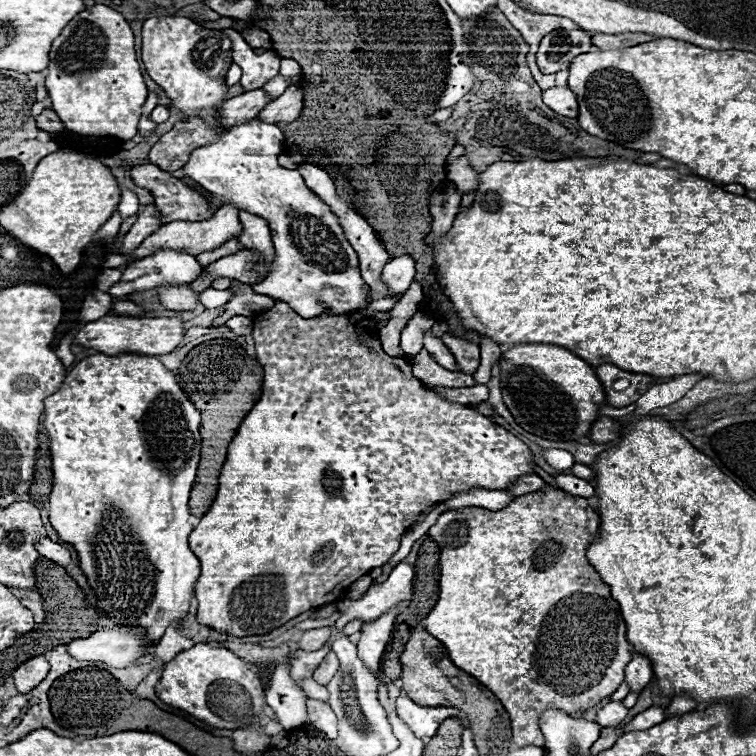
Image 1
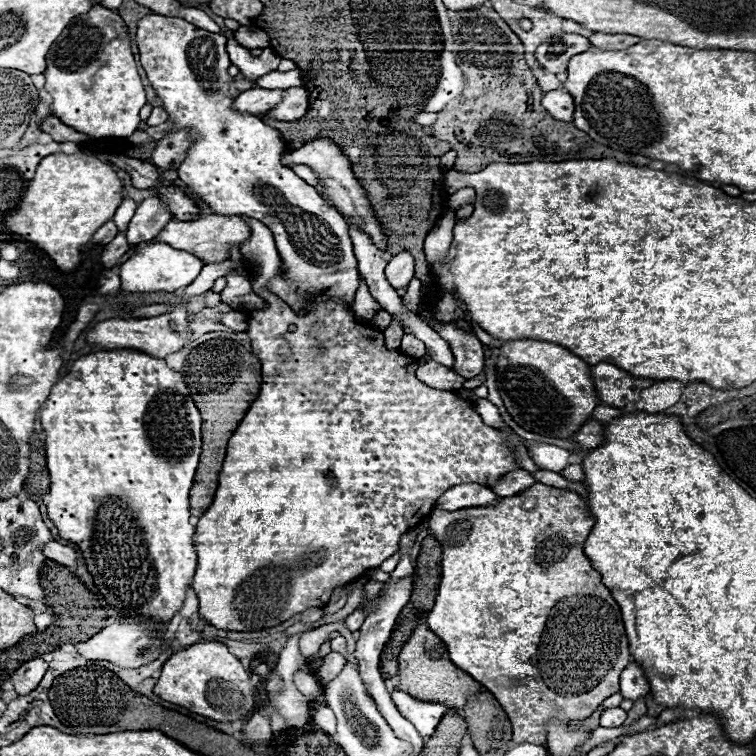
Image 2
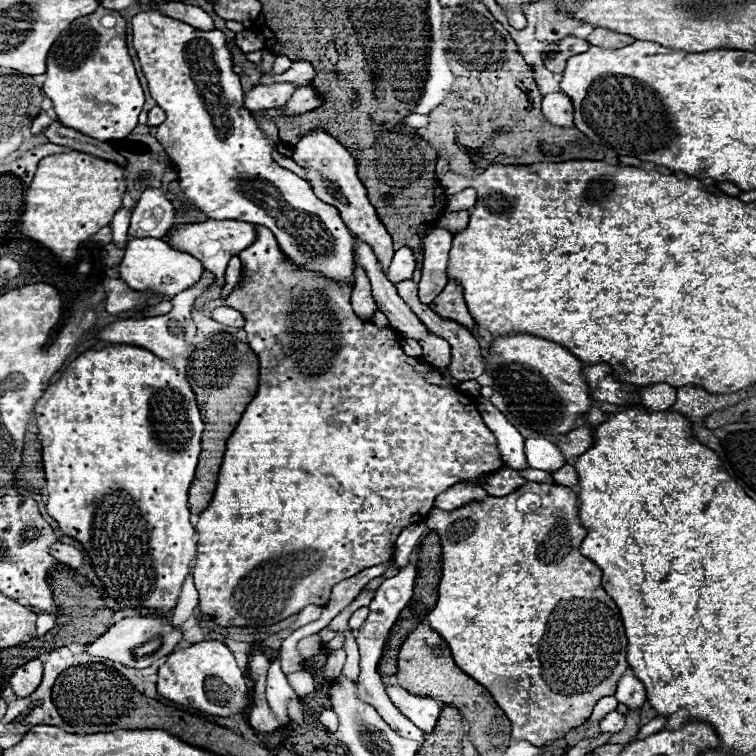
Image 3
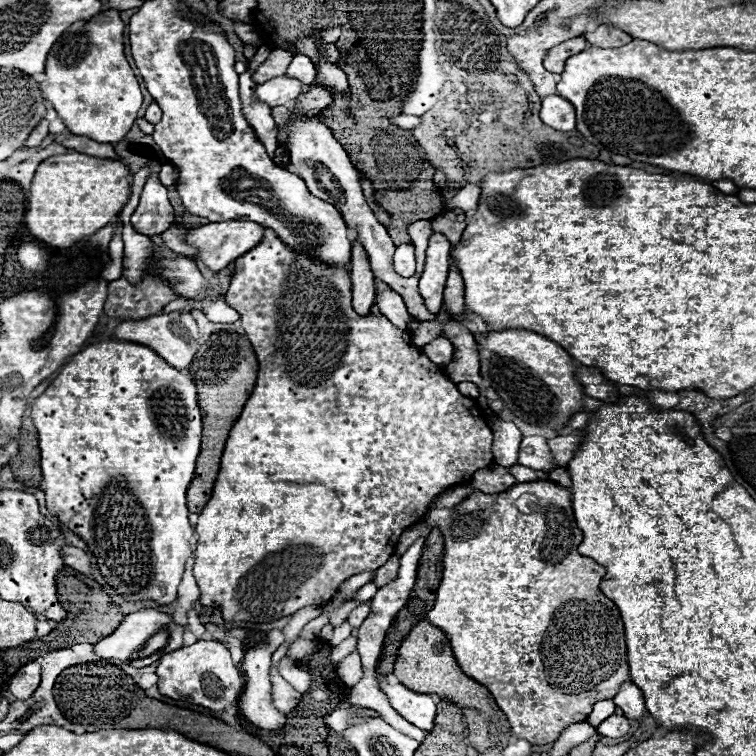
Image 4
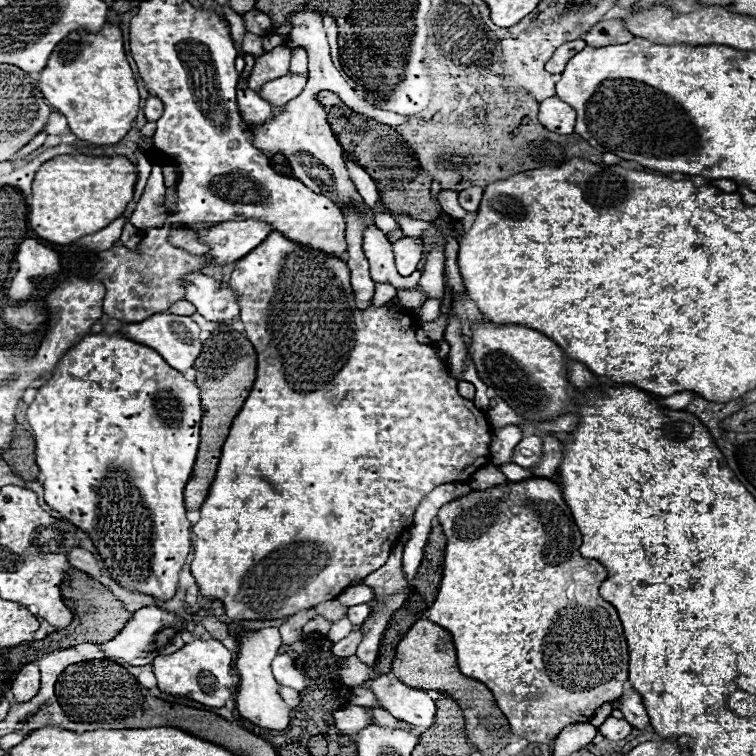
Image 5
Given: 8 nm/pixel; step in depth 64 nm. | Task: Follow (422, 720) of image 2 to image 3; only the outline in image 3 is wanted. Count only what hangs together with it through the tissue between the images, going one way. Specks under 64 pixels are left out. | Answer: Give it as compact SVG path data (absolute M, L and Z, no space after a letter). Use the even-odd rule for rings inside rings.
M388 686L386 692L388 692L390 700L396 704L396 708L408 720L412 720L424 734L430 734L434 730L436 720L442 710L442 702L436 702L436 700L424 698L424 696L414 696L400 686Z

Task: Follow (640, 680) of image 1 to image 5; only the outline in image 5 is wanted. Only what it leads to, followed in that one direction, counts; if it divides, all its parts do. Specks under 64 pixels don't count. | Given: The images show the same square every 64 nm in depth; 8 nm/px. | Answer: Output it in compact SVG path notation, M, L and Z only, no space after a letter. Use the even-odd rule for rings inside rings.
M626 688L624 694L618 698L618 702L620 702L620 710L622 710L626 722L630 722L634 728L640 728L640 730L648 726L648 714L646 714L646 708L642 706L642 700L636 690Z

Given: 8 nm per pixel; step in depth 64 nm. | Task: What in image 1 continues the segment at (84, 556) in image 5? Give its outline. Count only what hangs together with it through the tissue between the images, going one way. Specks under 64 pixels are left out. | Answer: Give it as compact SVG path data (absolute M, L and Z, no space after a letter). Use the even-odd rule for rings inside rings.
M40 538L38 544L36 544L36 550L44 556L44 558L50 558L54 562L66 562L72 558L70 550L66 550L62 544L56 544L52 542L50 538Z

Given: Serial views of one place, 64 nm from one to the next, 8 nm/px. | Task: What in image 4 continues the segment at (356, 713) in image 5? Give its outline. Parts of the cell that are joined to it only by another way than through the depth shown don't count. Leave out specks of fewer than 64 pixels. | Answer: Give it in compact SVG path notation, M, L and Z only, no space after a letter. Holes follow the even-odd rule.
M334 710L334 712L330 712L330 714L326 714L324 716L324 722L326 722L326 726L330 728L330 730L334 730L334 732L342 732L344 728L346 728L346 712L340 712L340 710Z

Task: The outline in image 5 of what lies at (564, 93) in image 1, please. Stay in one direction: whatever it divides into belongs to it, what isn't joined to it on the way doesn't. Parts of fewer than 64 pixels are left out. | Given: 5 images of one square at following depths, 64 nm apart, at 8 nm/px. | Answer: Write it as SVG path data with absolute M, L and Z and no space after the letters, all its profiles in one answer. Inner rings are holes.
M550 96L540 102L540 122L552 132L558 134L572 134L574 132L574 122L576 122L576 112L570 104L558 100L556 96Z

